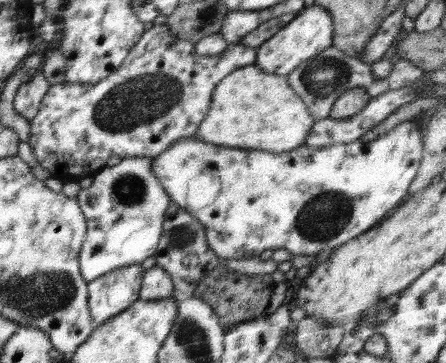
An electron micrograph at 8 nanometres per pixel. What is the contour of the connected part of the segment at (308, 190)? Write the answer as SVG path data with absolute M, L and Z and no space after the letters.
M406 115L398 117L398 125L387 134L381 135L377 140L370 143L363 143L361 140L356 140L347 144L338 144L330 147L316 149L308 146L301 146L297 150L285 152L283 154L271 153L260 150L247 150L236 148L217 147L215 145L201 142L195 137L183 139L176 142L163 154L155 156L155 163L152 171L160 183L164 185L165 191L169 193L171 203L177 204L181 208L185 208L193 218L202 222L205 226L206 239L210 249L221 259L243 259L253 256L259 256L266 250L277 250L280 248L286 249L293 255L318 255L325 249L335 250L337 247L345 246L352 240L359 239L373 230L375 225L380 225L381 221L393 211L398 209L403 203L405 195L410 193L411 183L418 176L418 171L421 169L422 154L425 149L422 147L422 127L425 116L409 118Z

